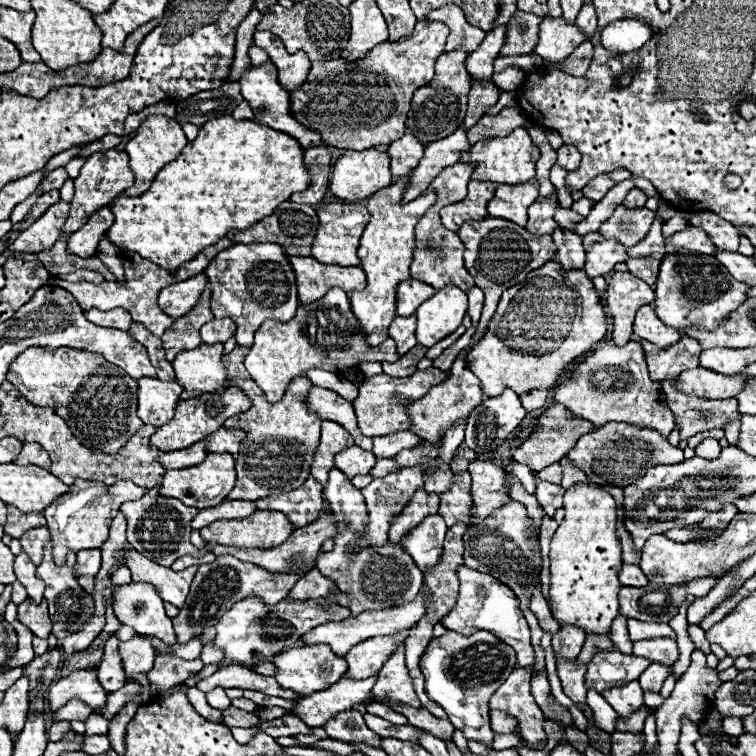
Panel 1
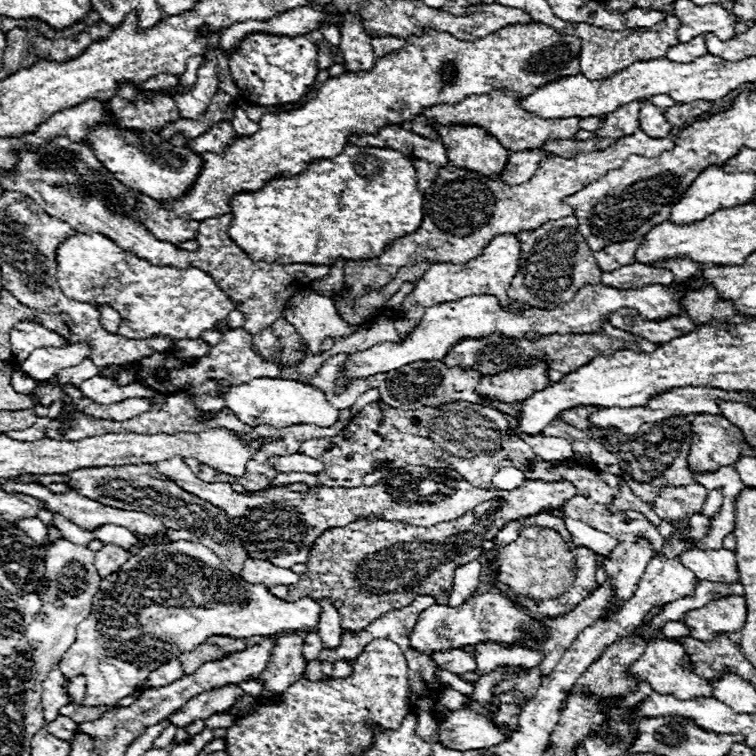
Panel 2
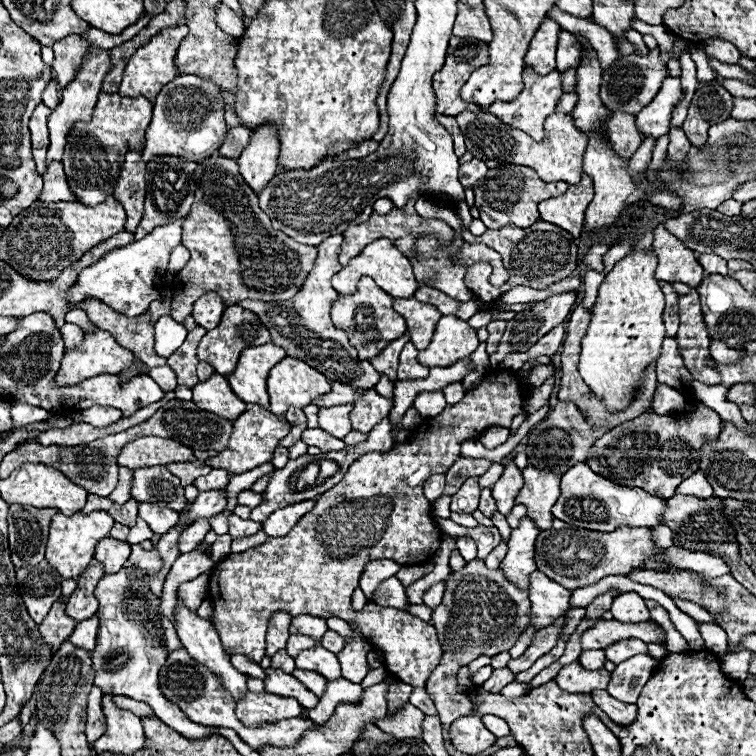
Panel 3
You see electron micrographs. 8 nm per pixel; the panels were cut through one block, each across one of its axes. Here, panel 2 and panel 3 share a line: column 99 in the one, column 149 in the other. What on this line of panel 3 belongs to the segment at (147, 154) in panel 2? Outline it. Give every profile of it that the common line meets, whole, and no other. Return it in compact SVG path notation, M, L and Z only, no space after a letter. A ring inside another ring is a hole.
M182 74L164 86L154 102L154 116L146 130L146 146L142 152L144 162L152 160L156 154L172 154L196 162L212 156L228 132L224 120L226 102L222 92L224 90L210 78L196 74Z

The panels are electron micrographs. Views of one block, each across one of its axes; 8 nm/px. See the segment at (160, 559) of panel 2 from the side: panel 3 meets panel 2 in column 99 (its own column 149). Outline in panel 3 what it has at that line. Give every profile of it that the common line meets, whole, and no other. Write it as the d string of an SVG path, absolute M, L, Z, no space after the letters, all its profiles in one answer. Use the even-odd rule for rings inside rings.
M128 568L120 570L116 574L104 574L104 578L96 586L96 598L100 602L98 608L98 618L100 618L100 628L98 628L98 640L96 648L92 650L92 662L96 670L96 680L94 684L104 692L104 694L120 694L134 698L138 702L146 702L154 714L170 728L176 732L184 734L190 740L202 740L210 738L216 734L214 728L210 726L196 726L196 722L190 722L184 712L178 706L172 706L158 688L158 670L166 662L168 654L164 654L164 632L160 630L160 600L152 598L148 594L148 588L144 594L134 592L134 584L128 580ZM156 626L156 634L148 636L142 634L142 628L152 628Z

